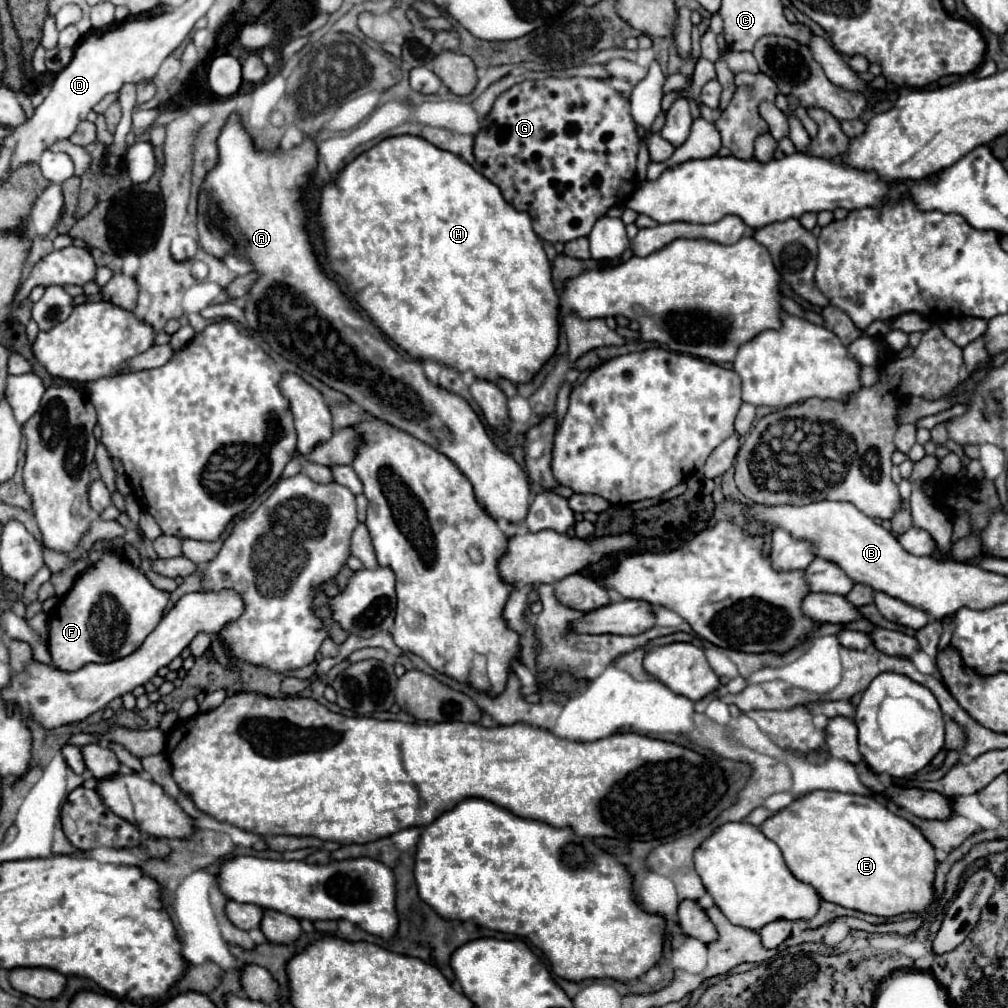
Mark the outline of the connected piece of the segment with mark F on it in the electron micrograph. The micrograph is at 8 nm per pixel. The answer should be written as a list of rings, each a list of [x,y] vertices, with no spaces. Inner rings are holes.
[[[103,549],[101,557],[89,563],[79,573],[69,593],[65,593],[63,599],[59,599],[59,603],[49,613],[47,645],[53,665],[65,671],[77,671],[85,663],[111,663],[131,655],[145,641],[145,637],[157,627],[167,609],[167,603],[169,593],[153,587],[141,569],[133,567],[121,553]]]

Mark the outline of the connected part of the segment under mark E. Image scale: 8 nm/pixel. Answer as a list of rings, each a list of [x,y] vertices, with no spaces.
[[[809,791],[765,819],[761,831],[777,843],[793,877],[811,885],[823,901],[881,917],[923,911],[933,901],[931,885],[937,859],[931,843],[913,823],[893,813],[877,797],[839,791]]]

